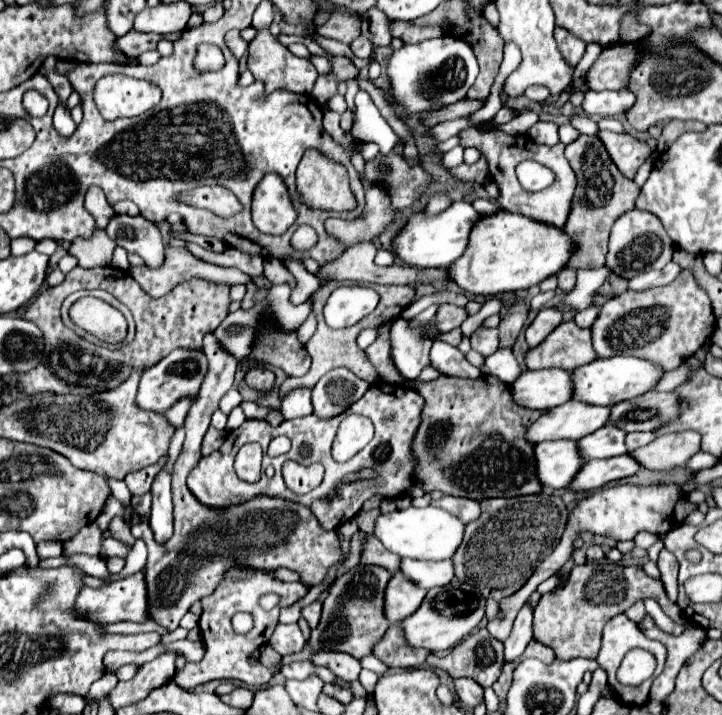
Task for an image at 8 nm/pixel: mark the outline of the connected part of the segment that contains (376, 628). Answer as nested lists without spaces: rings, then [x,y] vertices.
[[[358,564],[348,570],[342,578],[334,582],[330,594],[324,602],[322,618],[316,630],[312,630],[306,648],[300,654],[294,654],[294,660],[310,660],[316,652],[346,652],[356,660],[372,654],[374,646],[382,640],[386,628],[390,626],[384,612],[384,594],[392,574],[380,566]]]

